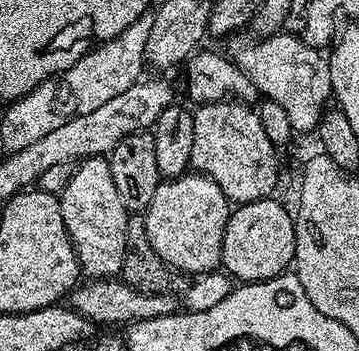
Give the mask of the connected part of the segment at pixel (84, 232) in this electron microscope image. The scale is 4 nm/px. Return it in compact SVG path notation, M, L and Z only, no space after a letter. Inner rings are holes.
M106 156L85 157L74 166L72 177L58 195L61 219L69 235L82 276L87 279L111 279L123 272L125 231L129 216L121 195L113 183L113 171Z

